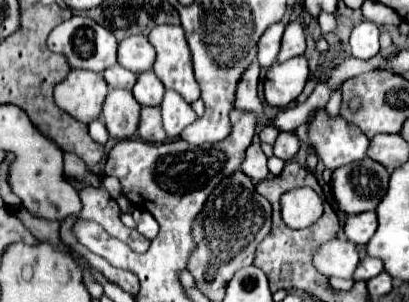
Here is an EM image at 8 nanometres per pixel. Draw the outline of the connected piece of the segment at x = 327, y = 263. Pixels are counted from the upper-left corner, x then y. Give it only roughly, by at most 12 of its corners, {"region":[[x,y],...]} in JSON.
{"region":[[329,240],[313,254],[323,276],[353,278],[359,264],[355,244]]}

